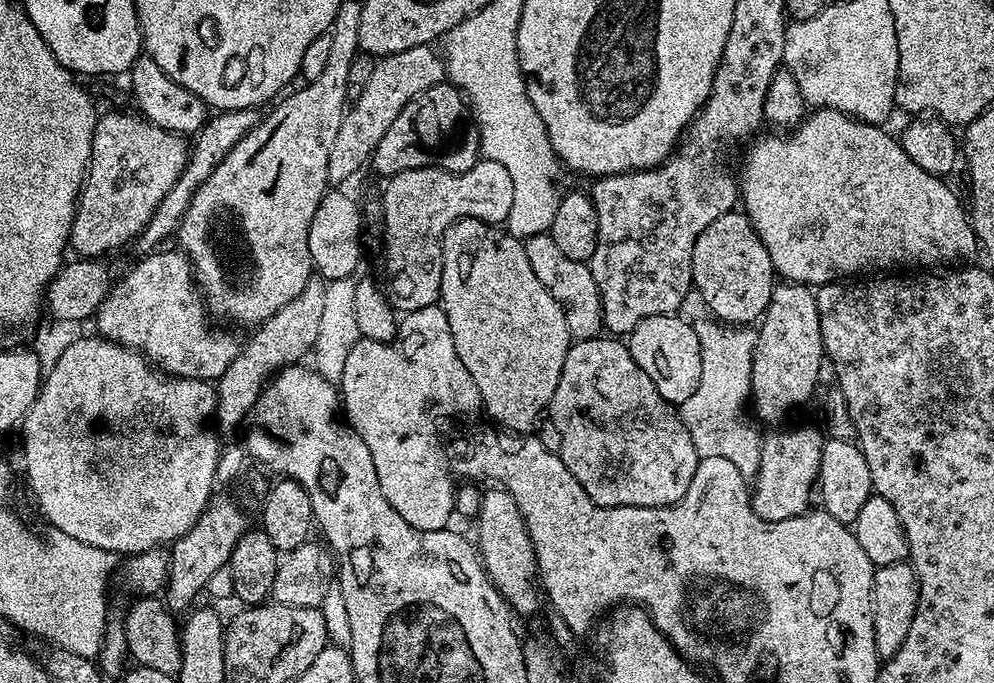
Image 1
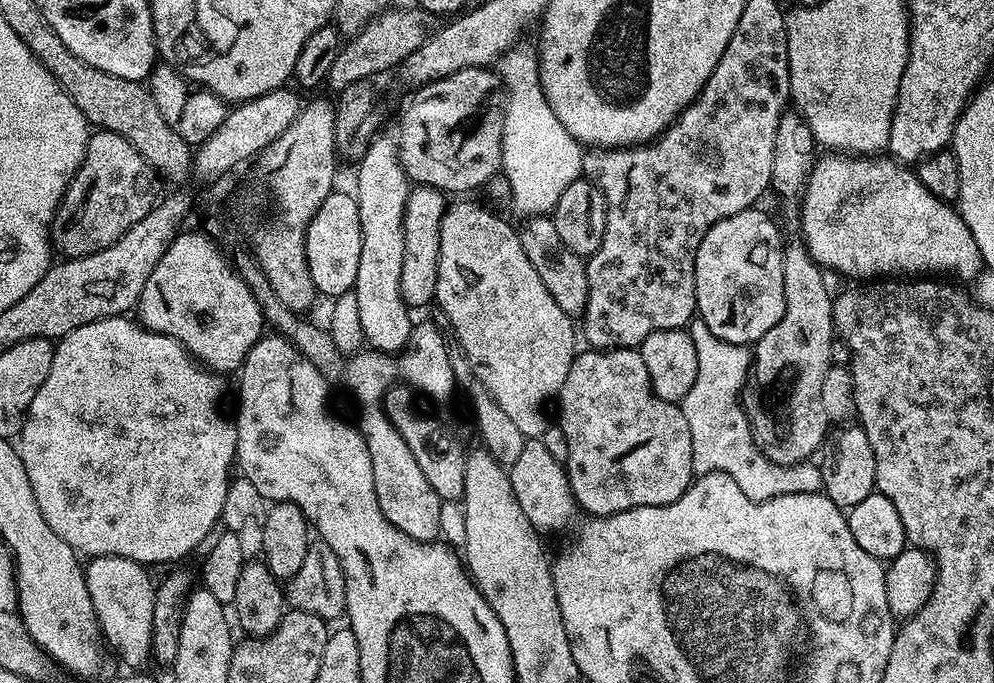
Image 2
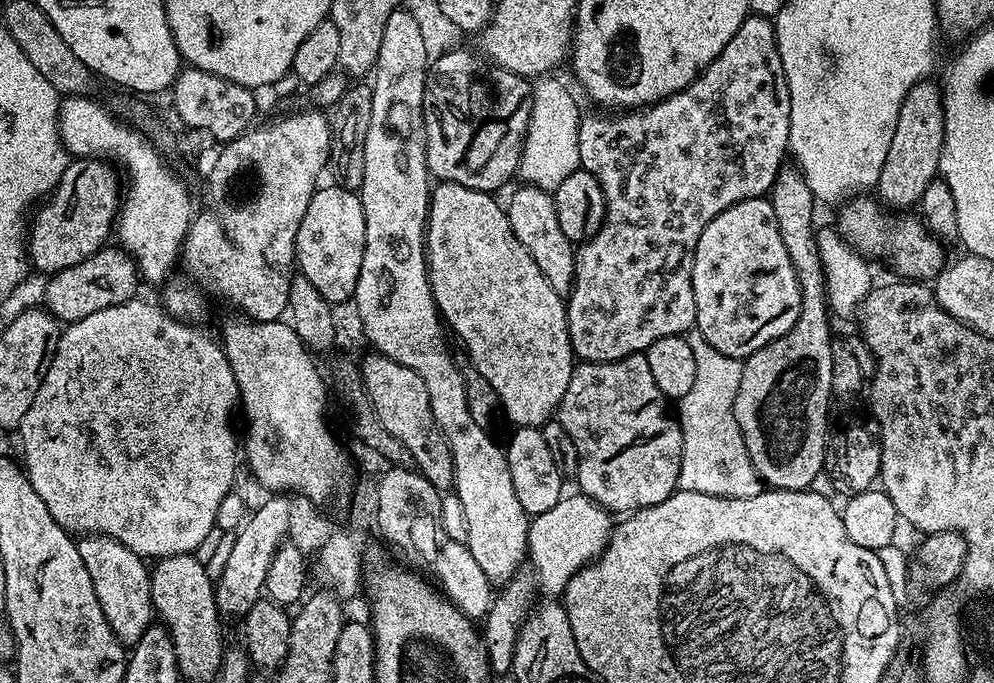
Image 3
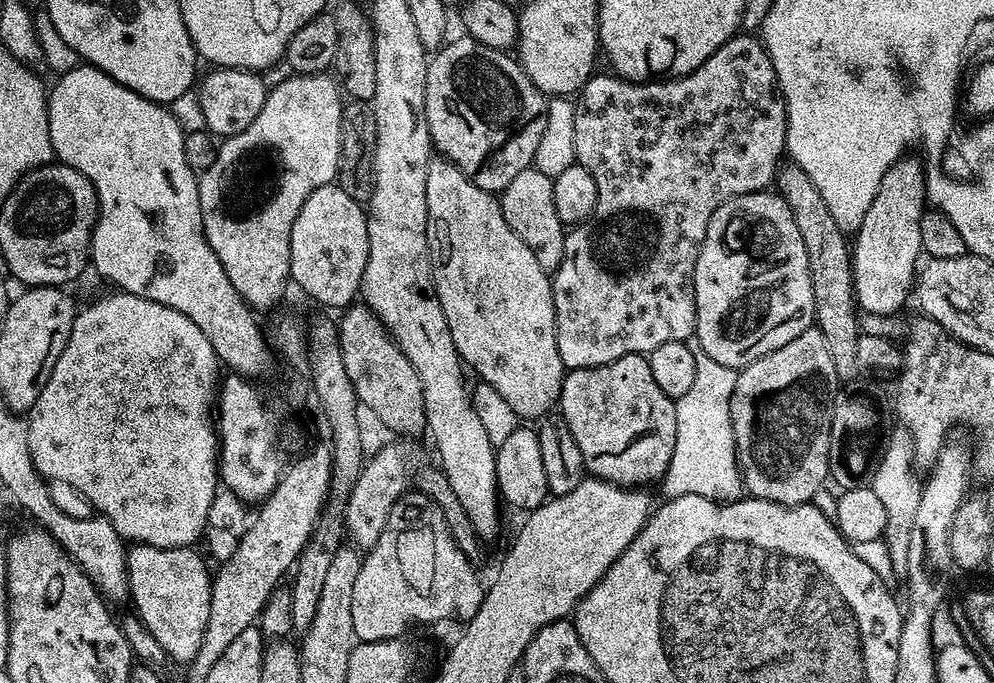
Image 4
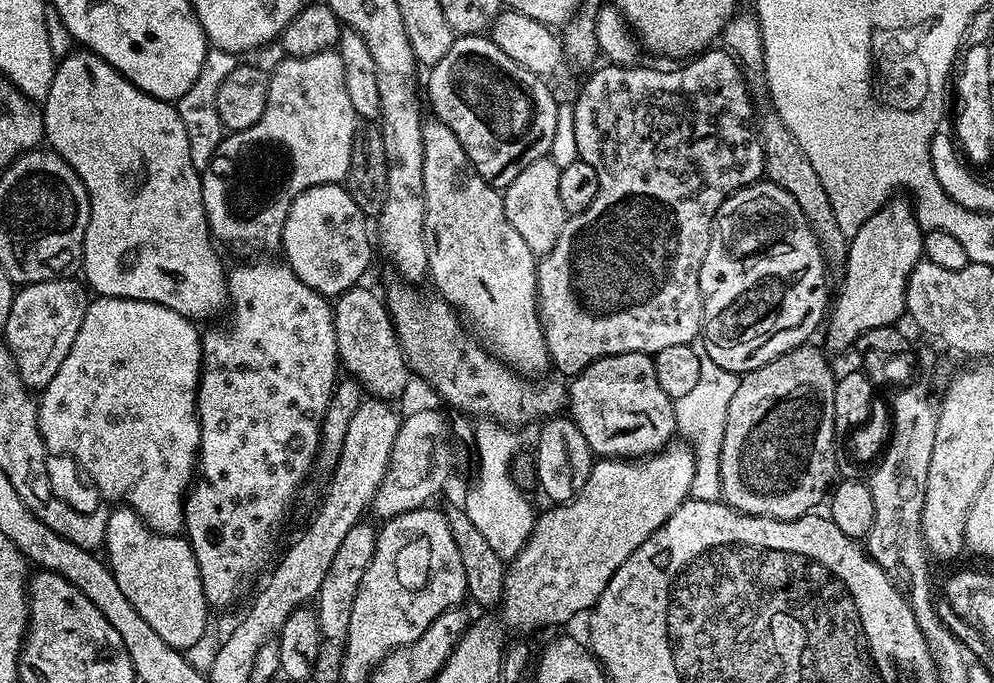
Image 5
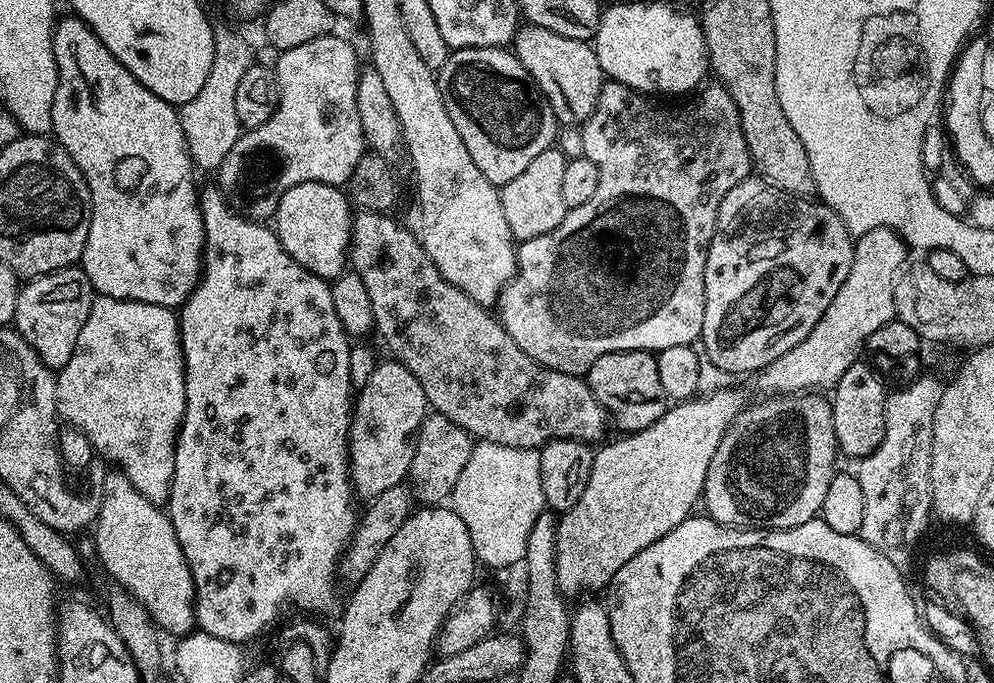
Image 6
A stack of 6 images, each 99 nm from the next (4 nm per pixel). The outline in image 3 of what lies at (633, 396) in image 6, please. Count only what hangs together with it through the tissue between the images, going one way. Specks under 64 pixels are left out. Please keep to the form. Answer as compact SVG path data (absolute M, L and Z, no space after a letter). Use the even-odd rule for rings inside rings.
M637 354L614 362L602 362L601 364L577 363L572 369L570 386L566 386L566 394L562 394L558 419L560 425L566 430L566 434L570 434L570 442L574 442L574 450L578 454L574 479L580 483L579 491L583 495L589 496L601 508L608 509L609 513L612 514L617 514L616 512L631 514L640 508L658 506L658 502L666 502L666 498L670 498L673 492L677 491L676 483L682 466L682 430L680 429L679 419L673 413L672 416L668 413L668 407L670 407L668 397L662 394L662 390L658 390L657 384L654 383L654 374L650 374L650 362L647 355Z

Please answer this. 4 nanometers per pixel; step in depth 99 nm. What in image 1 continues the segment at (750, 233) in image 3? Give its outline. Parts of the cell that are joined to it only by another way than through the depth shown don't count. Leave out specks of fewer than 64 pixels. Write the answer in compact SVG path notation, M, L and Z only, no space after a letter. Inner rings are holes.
M733 210L722 214L722 218L714 218L698 234L692 255L692 282L705 306L712 311L709 313L729 326L748 326L763 317L774 287L774 273L770 254L766 254L762 238L758 238L743 211Z

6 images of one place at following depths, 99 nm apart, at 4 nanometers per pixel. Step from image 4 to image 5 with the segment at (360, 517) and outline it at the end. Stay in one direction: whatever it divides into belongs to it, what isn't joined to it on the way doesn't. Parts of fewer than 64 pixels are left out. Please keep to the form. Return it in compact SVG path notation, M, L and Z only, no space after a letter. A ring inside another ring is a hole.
M420 408L409 416L405 415L400 422L398 438L394 438L394 450L390 454L382 486L378 486L378 492L372 499L371 515L383 522L393 520L398 514L431 505L451 472L452 444L448 441L447 422L432 408Z

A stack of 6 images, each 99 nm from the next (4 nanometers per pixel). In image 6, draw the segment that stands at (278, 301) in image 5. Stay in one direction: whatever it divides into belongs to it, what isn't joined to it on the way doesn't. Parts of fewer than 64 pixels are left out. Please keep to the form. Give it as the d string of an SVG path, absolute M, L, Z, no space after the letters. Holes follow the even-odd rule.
M216 186L200 192L200 213L204 223L200 283L178 309L180 345L184 351L186 410L180 423L180 433L176 436L174 478L166 511L194 578L196 628L206 634L214 634L214 638L244 646L247 640L262 635L287 608L304 612L300 614L320 614L316 612L328 612L336 604L340 555L352 541L352 532L358 521L358 500L348 470L348 428L352 424L354 407L354 389L350 382L352 344L338 318L338 310L334 310L331 283L294 262L267 223L249 220L235 211Z

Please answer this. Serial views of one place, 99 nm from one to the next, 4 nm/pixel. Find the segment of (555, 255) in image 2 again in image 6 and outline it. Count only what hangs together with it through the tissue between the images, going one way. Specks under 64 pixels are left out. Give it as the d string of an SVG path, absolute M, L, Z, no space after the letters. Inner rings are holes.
M559 147L547 148L531 160L530 166L526 166L518 178L502 185L502 210L506 213L506 223L510 225L513 240L523 242L538 238L538 234L550 234L550 230L562 222L569 210L562 198L562 174L566 171L568 161L568 157L560 153Z

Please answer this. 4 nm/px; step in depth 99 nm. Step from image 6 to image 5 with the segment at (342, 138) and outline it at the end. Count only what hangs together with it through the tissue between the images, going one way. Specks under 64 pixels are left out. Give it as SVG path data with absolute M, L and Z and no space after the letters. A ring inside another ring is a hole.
M329 50L310 54L309 56L289 56L281 59L276 73L273 71L268 77L268 97L266 98L266 110L262 118L254 126L250 126L241 132L233 132L225 135L212 156L212 160L206 166L200 177L202 186L202 202L206 210L208 228L212 231L217 241L225 240L228 244L237 244L240 248L276 248L281 247L280 239L286 226L286 218L290 214L290 206L298 194L302 194L308 188L319 184L338 184L348 179L350 170L350 150L354 146L354 134L358 127L358 117L354 106L350 106L350 98L346 95L346 74L342 66L342 58L339 51Z

